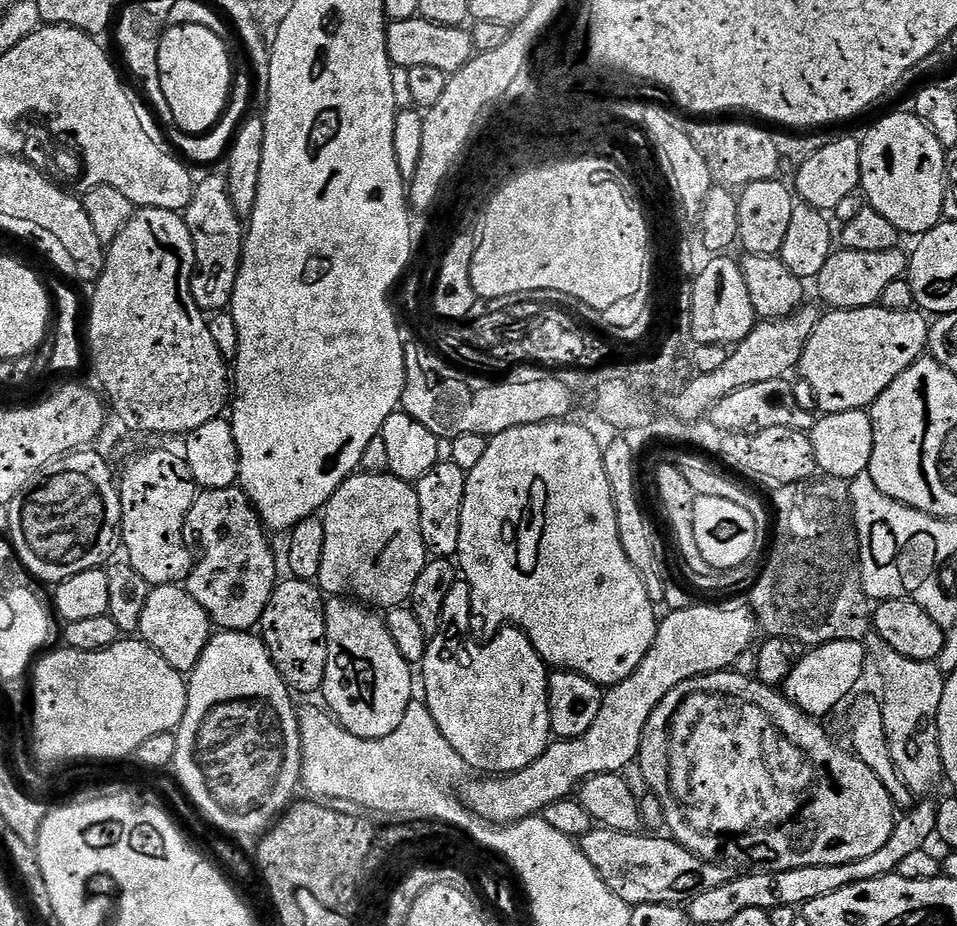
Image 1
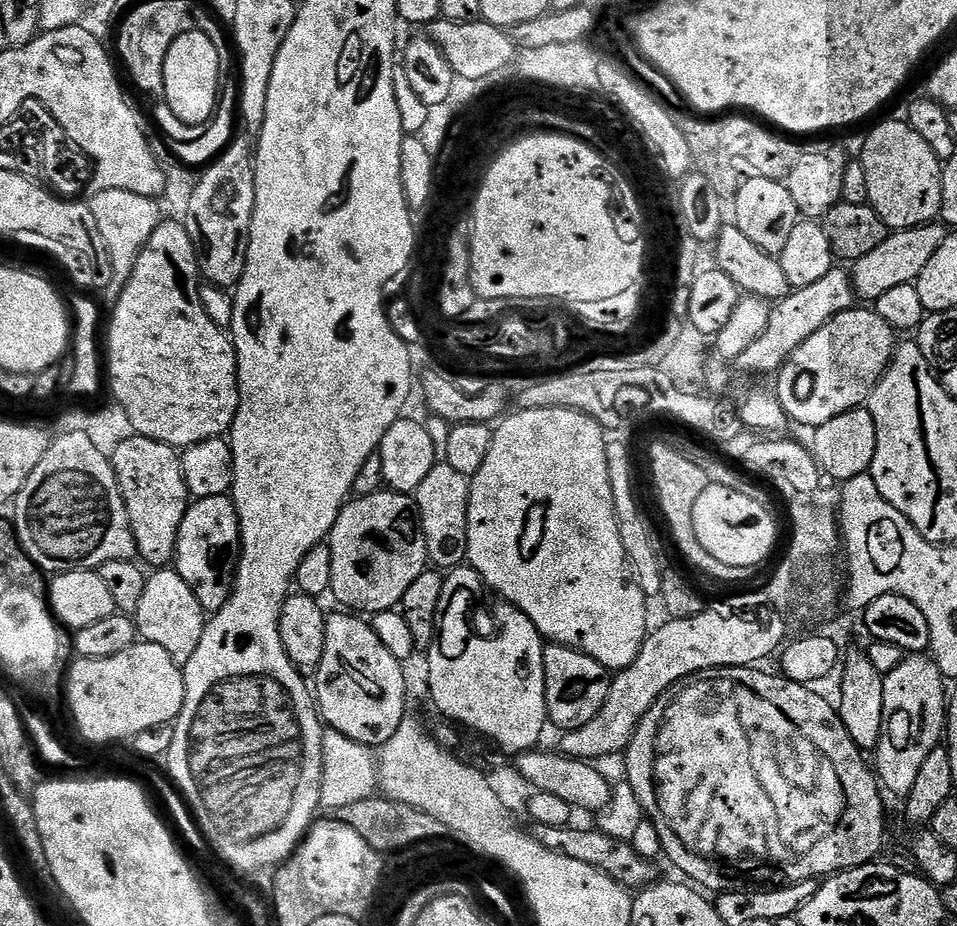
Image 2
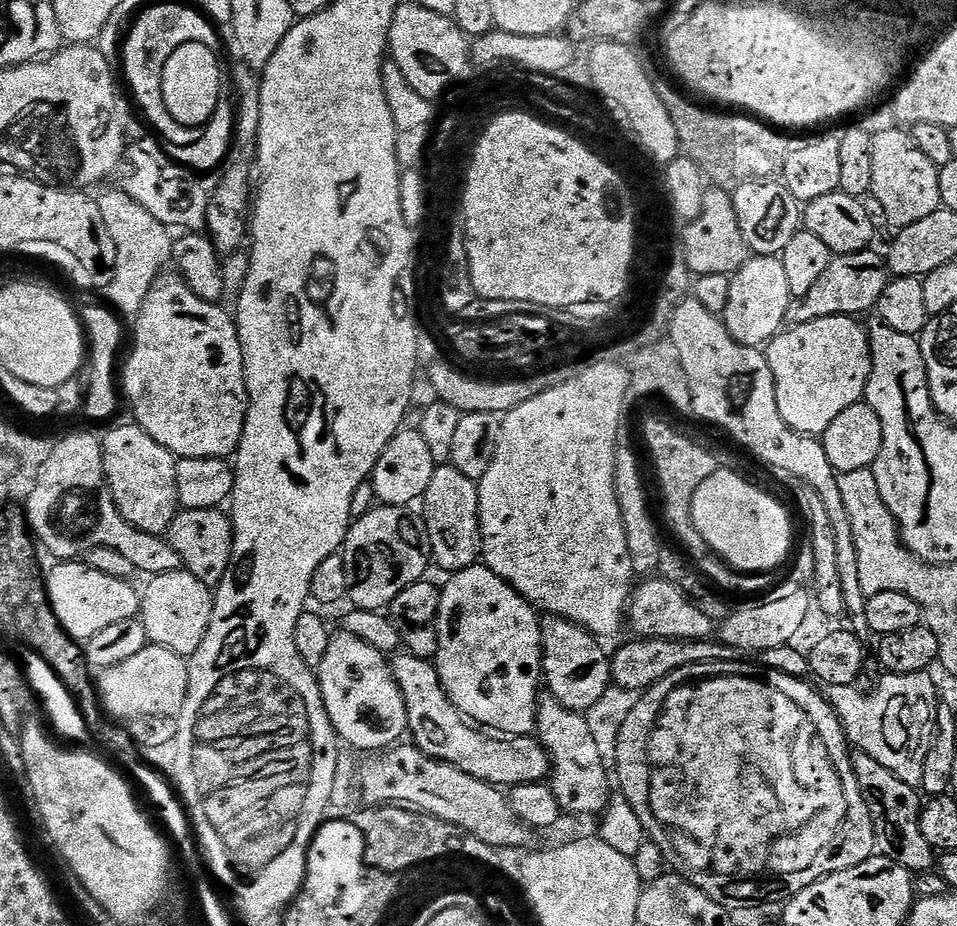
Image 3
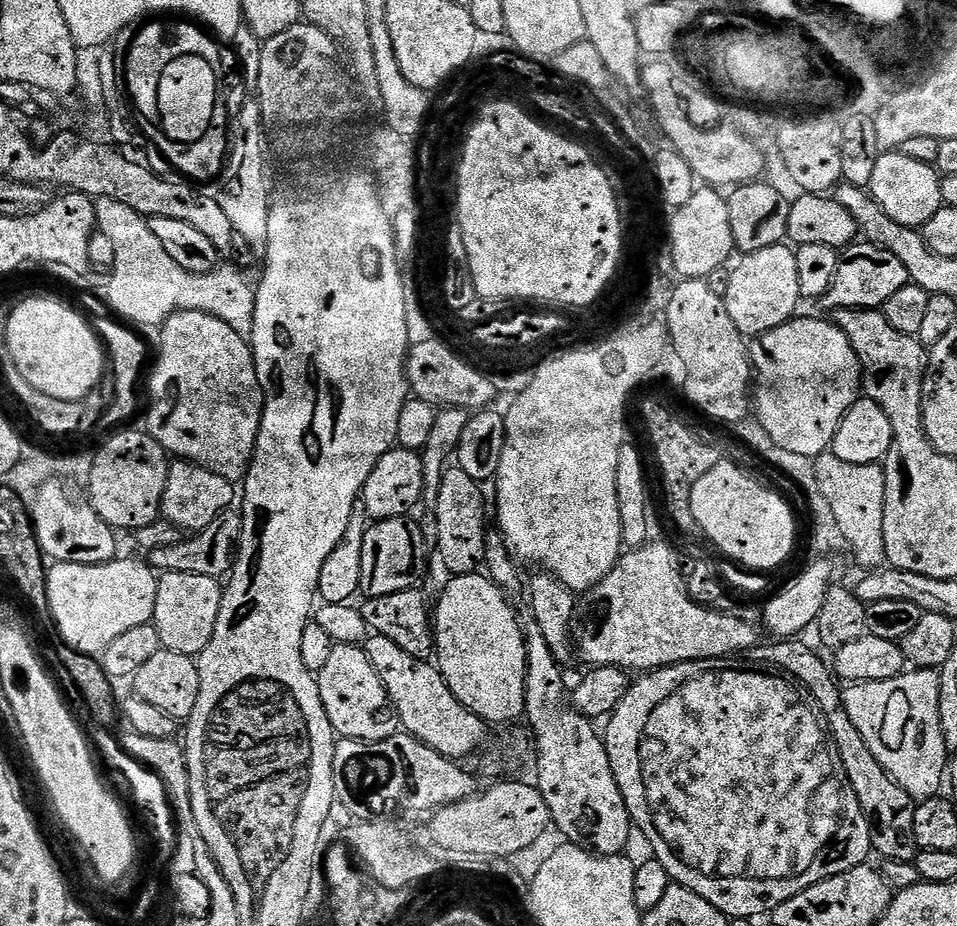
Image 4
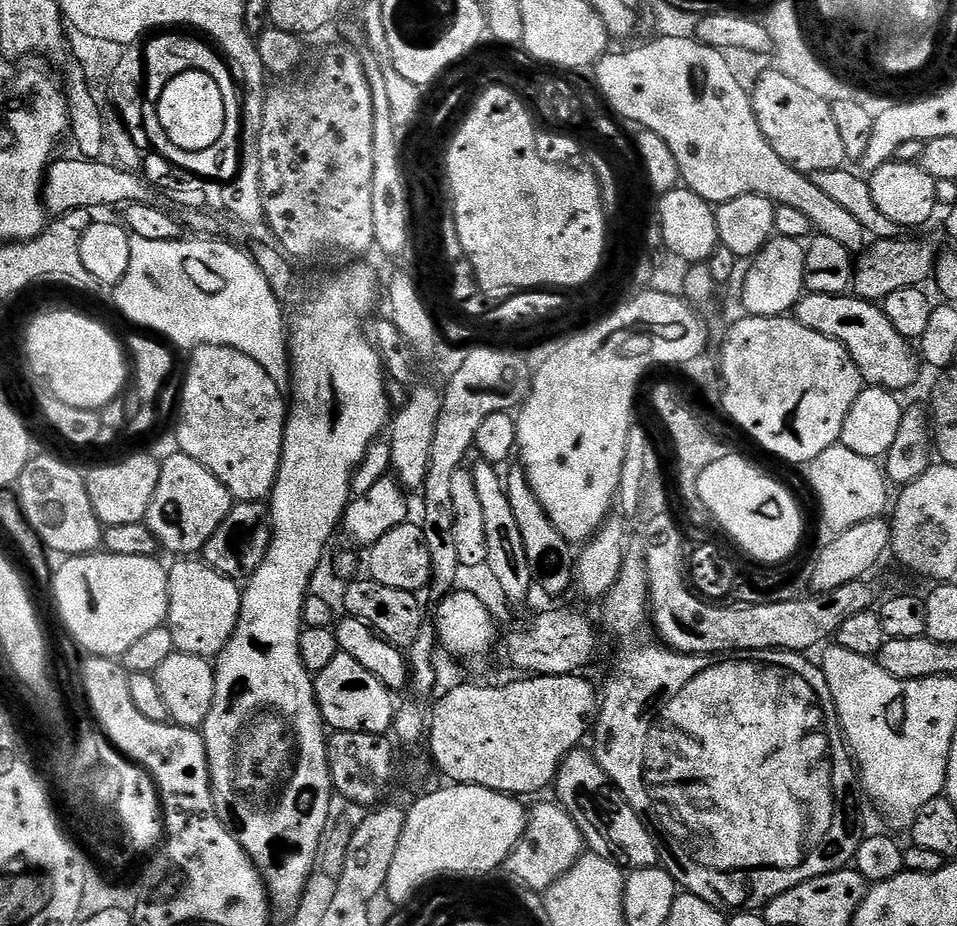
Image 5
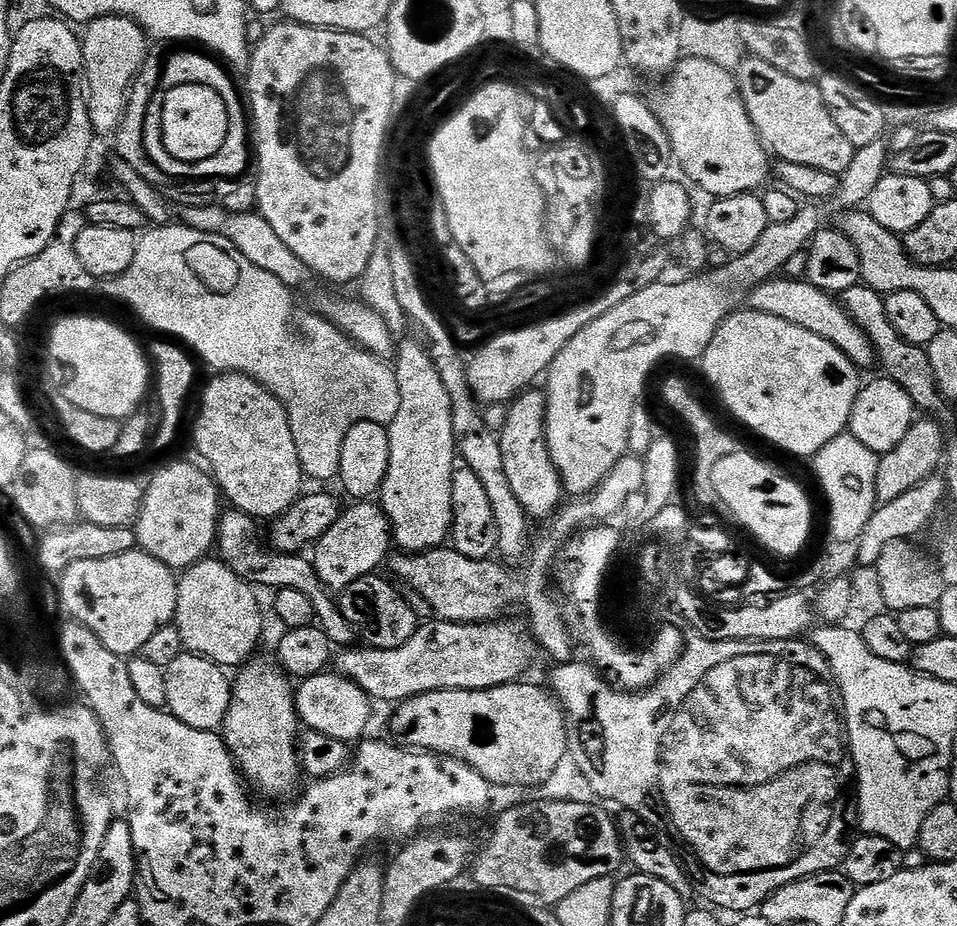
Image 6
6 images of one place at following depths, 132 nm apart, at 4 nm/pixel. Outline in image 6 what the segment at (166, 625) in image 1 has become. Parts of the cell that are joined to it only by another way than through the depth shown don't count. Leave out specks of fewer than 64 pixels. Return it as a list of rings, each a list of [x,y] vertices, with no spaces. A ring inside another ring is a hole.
[[[205,558],[183,569],[178,576],[178,606],[174,623],[182,634],[185,653],[206,658],[225,670],[236,670],[249,663],[264,636],[264,612],[255,594],[253,585],[234,574],[234,570],[226,567],[219,558]]]

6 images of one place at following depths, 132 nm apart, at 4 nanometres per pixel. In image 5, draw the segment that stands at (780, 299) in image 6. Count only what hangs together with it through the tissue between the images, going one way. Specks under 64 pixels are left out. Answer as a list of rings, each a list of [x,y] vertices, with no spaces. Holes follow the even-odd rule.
[[[808,292],[796,304],[794,319],[802,326],[841,344],[850,358],[854,358],[860,379],[865,385],[900,394],[903,388],[915,382],[916,375],[922,369],[917,349],[906,338],[902,338],[898,330],[894,330],[879,303],[861,300],[855,294],[831,296]]]

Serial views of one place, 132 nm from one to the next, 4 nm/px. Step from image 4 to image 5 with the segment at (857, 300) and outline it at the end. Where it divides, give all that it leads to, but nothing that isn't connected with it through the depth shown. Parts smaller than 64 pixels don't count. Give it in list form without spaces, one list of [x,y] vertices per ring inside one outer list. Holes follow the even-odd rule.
[[[904,239],[876,240],[859,253],[852,273],[852,288],[861,300],[883,302],[894,290],[919,288],[933,279],[938,252],[920,240]]]

